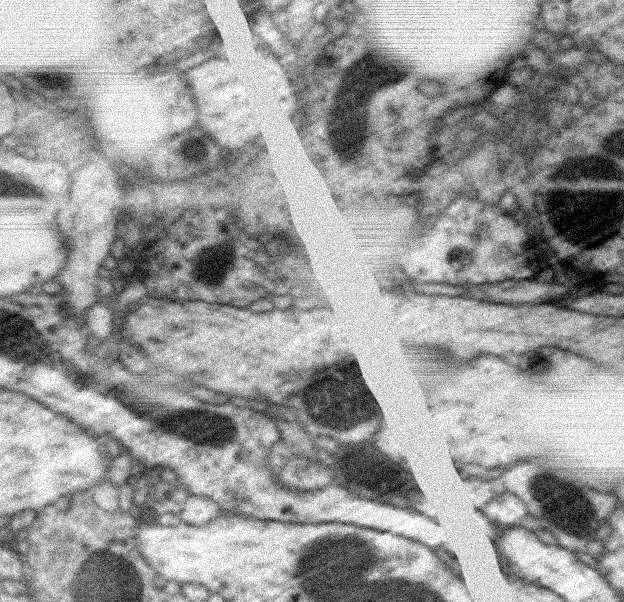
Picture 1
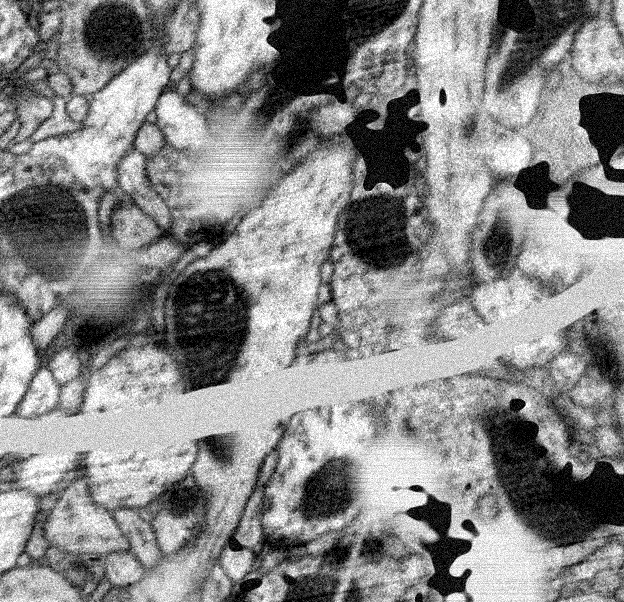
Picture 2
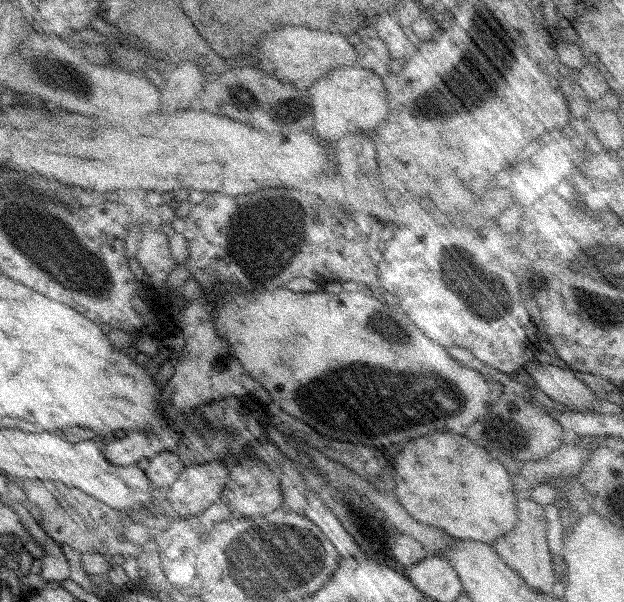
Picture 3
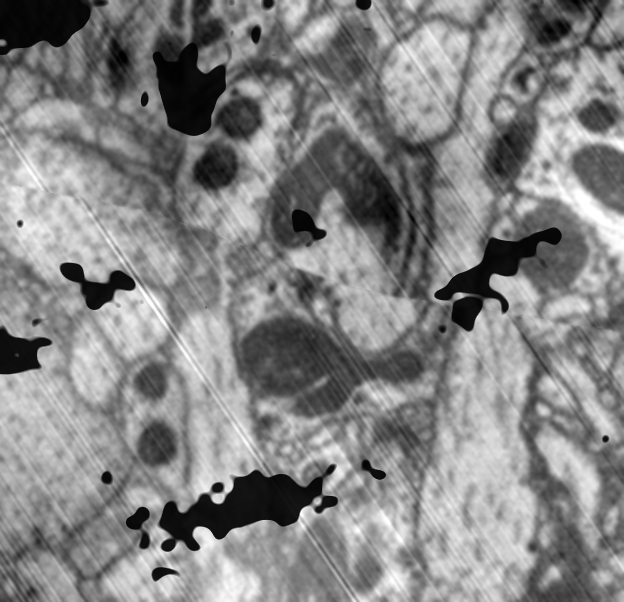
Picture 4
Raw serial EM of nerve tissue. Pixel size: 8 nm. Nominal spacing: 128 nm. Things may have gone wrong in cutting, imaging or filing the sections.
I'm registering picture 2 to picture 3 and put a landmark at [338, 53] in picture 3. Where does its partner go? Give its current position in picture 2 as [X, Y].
[564, 343]

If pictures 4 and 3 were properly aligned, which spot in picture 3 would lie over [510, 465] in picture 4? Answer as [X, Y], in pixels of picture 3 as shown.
[100, 417]

